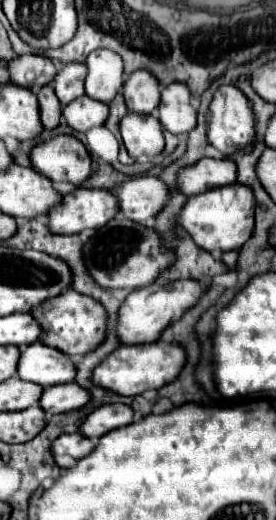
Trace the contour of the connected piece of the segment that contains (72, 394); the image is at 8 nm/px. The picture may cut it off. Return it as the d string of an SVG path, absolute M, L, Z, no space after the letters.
M63 383L63 385L51 385L43 391L39 405L45 409L47 415L67 413L85 407L91 401L91 393L83 389L77 383Z

